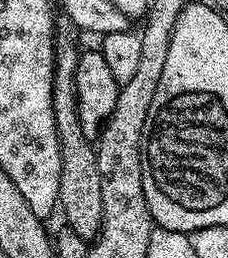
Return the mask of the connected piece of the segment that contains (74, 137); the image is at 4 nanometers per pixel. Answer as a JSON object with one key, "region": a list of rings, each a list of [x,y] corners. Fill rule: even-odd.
{"region":[[[60,18],[56,22],[54,37],[54,63],[52,66],[52,113],[60,143],[60,198],[59,211],[64,211],[67,227],[73,228],[89,242],[96,239],[102,223],[102,190],[96,165],[96,149],[90,136],[84,132],[79,120],[79,102],[76,93],[76,62],[81,54],[81,45],[76,45],[77,29],[71,19]]]}

